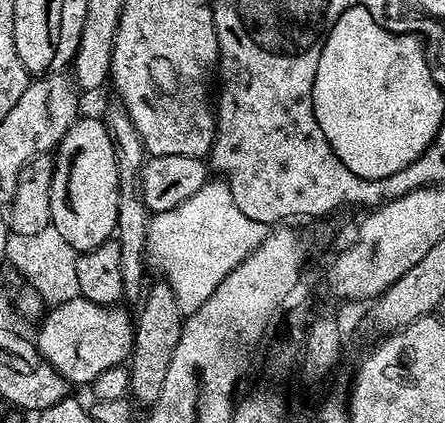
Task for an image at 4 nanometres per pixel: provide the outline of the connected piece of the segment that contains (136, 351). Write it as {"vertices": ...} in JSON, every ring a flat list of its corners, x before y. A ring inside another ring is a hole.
{"vertices":[[159,279,156,282,156,285,146,286,145,296,138,306,140,307,139,317,137,313,134,318,135,341,131,345,129,358,130,396,136,402,139,400,144,407,154,405,155,400,161,395,161,387,165,387,165,374,169,371,169,362,173,360,173,350,177,348,177,339,181,339,185,320,181,307,177,307,177,297,173,295,166,281]]}

